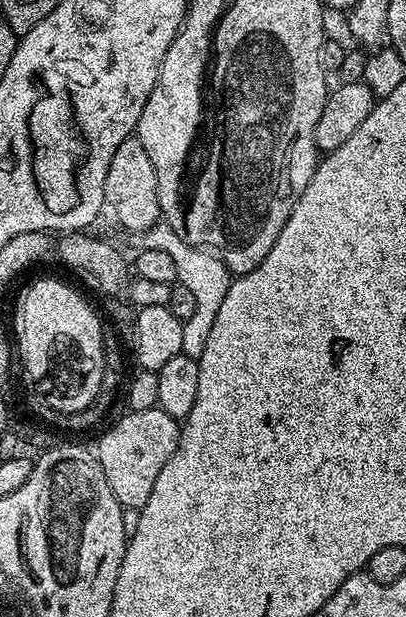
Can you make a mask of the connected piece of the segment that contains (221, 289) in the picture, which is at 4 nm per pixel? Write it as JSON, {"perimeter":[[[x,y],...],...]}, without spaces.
{"perimeter":[[[158,221],[150,231],[144,232],[140,236],[141,247],[147,249],[163,249],[163,253],[168,253],[175,261],[177,270],[177,282],[187,285],[191,289],[191,294],[195,296],[197,311],[183,322],[183,349],[182,355],[192,359],[200,359],[203,353],[203,345],[207,345],[207,336],[211,334],[211,325],[215,325],[215,317],[219,313],[219,305],[223,305],[223,297],[227,297],[227,289],[231,282],[231,273],[225,267],[223,260],[218,259],[212,251],[207,251],[199,247],[192,247],[171,225],[164,221]]]}

